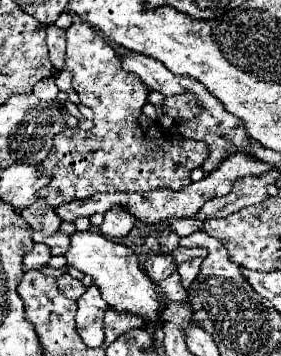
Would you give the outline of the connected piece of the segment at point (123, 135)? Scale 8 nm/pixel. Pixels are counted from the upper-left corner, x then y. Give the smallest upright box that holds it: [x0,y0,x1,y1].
[38,23,208,207]

